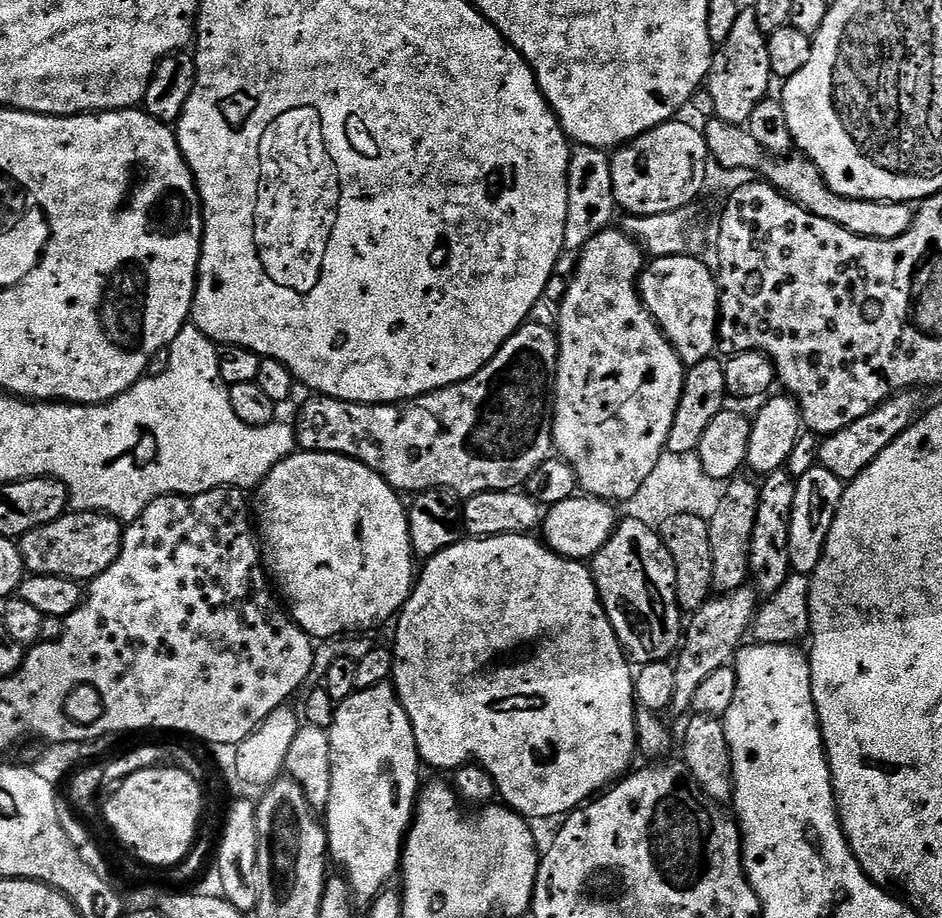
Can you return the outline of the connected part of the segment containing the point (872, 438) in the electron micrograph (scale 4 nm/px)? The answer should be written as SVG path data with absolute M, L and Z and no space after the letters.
M916 390L898 392L870 414L858 418L858 422L838 430L832 436L823 437L819 441L819 467L830 470L830 474L845 482L858 478L858 474L862 474L866 466L870 466L870 462L874 462L874 458L878 458L878 454L882 454L882 450L886 450L886 446L895 442L917 419L921 411L920 394Z

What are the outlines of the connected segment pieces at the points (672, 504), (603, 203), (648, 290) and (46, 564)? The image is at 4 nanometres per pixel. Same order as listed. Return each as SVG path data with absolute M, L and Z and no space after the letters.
M665 451L658 458L658 466L654 466L650 478L638 486L638 494L627 501L627 515L634 520L641 520L643 524L658 526L666 522L666 518L674 518L682 514L696 516L696 504L716 504L722 506L725 485L721 481L710 478L706 474L706 466L702 466L699 455L696 452L687 452L686 454L674 454Z
M577 147L572 153L568 167L568 213L566 214L566 238L564 251L579 253L590 240L607 228L613 227L612 220L618 213L618 205L612 196L612 161L603 148Z
M695 255L655 257L641 272L638 287L648 312L675 346L685 367L697 365L715 353L719 331L719 281L703 259Z
M76 510L59 516L46 526L30 530L19 537L18 545L29 573L37 576L68 576L77 582L91 582L119 558L124 530L125 525L121 521L104 512Z

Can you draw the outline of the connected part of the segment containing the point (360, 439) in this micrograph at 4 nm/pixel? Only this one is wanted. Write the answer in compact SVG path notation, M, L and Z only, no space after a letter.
M524 323L511 338L494 354L494 358L482 370L478 370L470 378L457 384L440 388L437 392L427 392L424 396L417 396L414 402L399 404L355 404L345 400L336 400L332 396L314 398L308 405L301 407L300 417L294 420L297 445L306 452L333 452L342 458L362 462L370 470L377 472L391 488L401 494L419 494L429 492L431 488L449 488L461 498L469 498L486 491L513 491L527 485L530 474L538 470L553 455L552 442L552 414L554 411L554 385L556 383L556 367L560 361L560 342L557 333L552 328Z

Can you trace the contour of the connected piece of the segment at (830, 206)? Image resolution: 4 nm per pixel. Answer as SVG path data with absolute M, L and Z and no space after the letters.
M715 118L709 120L708 128L703 129L708 143L708 154L722 167L729 168L732 172L761 172L764 175L761 177L767 183L785 193L795 204L801 204L810 214L826 222L834 222L862 238L889 240L898 238L906 234L906 230L910 230L917 213L911 203L898 200L855 200L842 194L834 194L834 190L830 190L815 164L803 155L773 156L748 133L747 127Z

